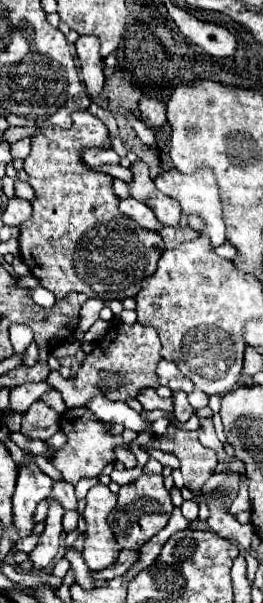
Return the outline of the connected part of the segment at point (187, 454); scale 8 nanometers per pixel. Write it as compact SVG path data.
M169 426L167 438L153 436L147 448L159 448L163 452L171 452L181 460L181 472L185 478L185 488L191 492L201 492L203 484L209 480L211 472L217 468L219 460L213 450L207 450L195 432L179 430Z

